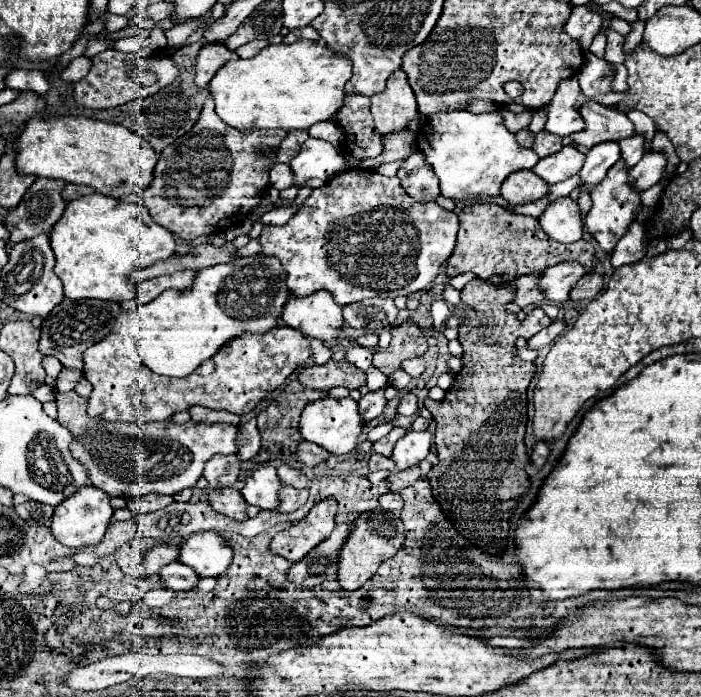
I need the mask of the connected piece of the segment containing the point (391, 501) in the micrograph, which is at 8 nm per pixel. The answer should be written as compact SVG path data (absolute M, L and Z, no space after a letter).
M388 492L388 494L384 494L384 496L380 496L380 506L384 508L384 510L402 510L402 506L404 506L404 500L402 500L402 496L400 494L392 494L392 492Z

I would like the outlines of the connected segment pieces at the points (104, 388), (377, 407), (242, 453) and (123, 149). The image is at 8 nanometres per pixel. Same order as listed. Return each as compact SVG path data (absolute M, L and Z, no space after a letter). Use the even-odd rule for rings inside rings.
M278 326L268 334L248 334L232 340L216 356L212 356L212 360L206 360L186 378L166 378L150 372L140 362L136 366L120 364L118 358L113 356L121 347L120 335L109 333L104 340L92 344L84 352L84 378L94 388L88 400L90 416L112 422L152 422L168 420L176 412L188 410L196 404L212 410L246 414L312 356L310 340L302 332L296 332L288 326ZM126 406L130 412L126 412Z
M378 390L378 392L368 392L366 396L362 396L358 400L358 408L360 408L360 416L364 416L364 426L370 424L374 418L378 418L382 414L386 406L386 400L384 400L384 390Z
M248 420L244 426L238 430L238 452L236 456L240 460L250 460L258 454L260 450L260 434L256 428L256 420Z
M84 116L32 118L14 146L18 152L16 166L20 174L86 184L110 198L120 198L124 194L142 196L144 188L152 182L152 172L158 162L154 148L122 124L110 124Z

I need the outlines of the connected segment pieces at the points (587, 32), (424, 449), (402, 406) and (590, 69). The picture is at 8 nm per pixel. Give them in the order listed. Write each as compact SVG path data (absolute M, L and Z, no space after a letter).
M574 6L564 30L576 38L584 50L588 50L594 36L602 30L602 16L592 12L588 6Z
M410 430L394 448L392 460L396 462L396 470L406 470L414 464L420 464L428 456L430 444L432 444L432 434L428 430L424 432Z
M406 392L406 394L402 394L400 396L400 400L398 400L398 406L396 406L396 414L404 414L404 416L414 416L416 412L418 412L418 398L416 398L416 394L412 394L412 392Z
M586 52L584 64L578 72L578 82L580 82L580 88L582 88L584 96L594 98L598 94L612 92L610 84L614 80L614 76L610 76L610 72L614 72L610 62L606 62L604 58L596 58L594 54Z

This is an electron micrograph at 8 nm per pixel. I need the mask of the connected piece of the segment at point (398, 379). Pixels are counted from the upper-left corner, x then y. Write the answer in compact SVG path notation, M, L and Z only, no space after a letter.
M398 368L396 372L392 372L390 376L388 376L388 380L390 380L390 386L394 386L394 388L398 388L398 390L404 390L408 384L410 384L410 376L402 370L402 368Z

